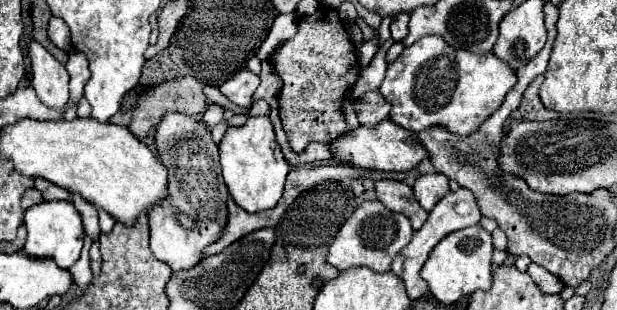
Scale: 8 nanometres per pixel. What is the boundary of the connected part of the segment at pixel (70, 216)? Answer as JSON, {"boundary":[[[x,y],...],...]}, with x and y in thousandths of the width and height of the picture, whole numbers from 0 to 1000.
{"boundary":[[[68,652],[62,665],[52,665],[42,677],[39,723],[45,735],[45,774],[36,800],[42,826],[84,832],[94,858],[107,871],[130,832],[136,787],[136,729],[133,729],[133,697],[126,690],[117,652]]]}

